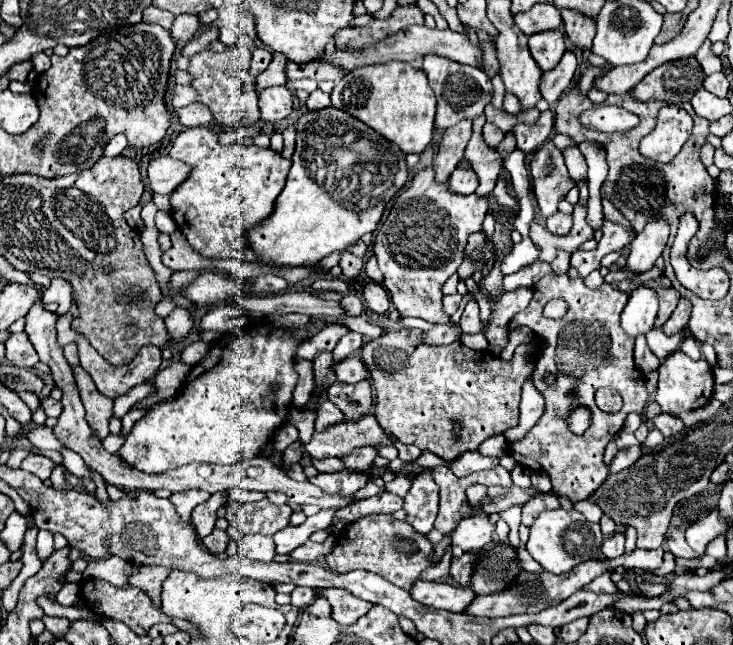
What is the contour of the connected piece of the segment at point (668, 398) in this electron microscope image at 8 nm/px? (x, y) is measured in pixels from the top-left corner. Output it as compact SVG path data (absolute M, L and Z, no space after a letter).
M676 350L672 356L668 356L660 364L658 372L660 372L660 380L658 380L658 390L656 390L656 402L668 414L682 414L682 412L702 408L712 398L714 378L712 378L712 368L708 366L708 362L704 358L694 362L684 352Z

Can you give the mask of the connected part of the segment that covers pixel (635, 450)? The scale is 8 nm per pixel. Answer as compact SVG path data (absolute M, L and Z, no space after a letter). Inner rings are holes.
M630 446L630 448L620 450L610 464L610 472L626 470L626 466L632 466L640 456L642 456L642 446Z

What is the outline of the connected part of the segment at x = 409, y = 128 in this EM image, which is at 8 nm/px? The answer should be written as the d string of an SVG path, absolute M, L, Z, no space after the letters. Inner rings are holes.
M408 62L372 64L362 66L360 70L350 70L336 82L330 96L332 106L352 114L378 134L384 134L384 138L400 146L404 154L420 154L432 140L436 98L428 86L424 70L418 70Z

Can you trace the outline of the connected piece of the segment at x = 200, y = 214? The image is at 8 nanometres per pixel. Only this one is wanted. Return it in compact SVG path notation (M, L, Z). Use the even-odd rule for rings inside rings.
M202 126L182 130L172 144L170 156L192 166L192 172L188 174L188 178L170 194L170 216L174 218L178 230L186 236L190 246L206 258L233 258L252 262L254 256L248 248L244 232L248 230L248 226L252 228L254 224L270 216L274 208L274 200L284 188L284 182L290 170L290 160L284 160L272 148L244 146L242 142L222 146L218 142L218 132L212 128L202 128Z

